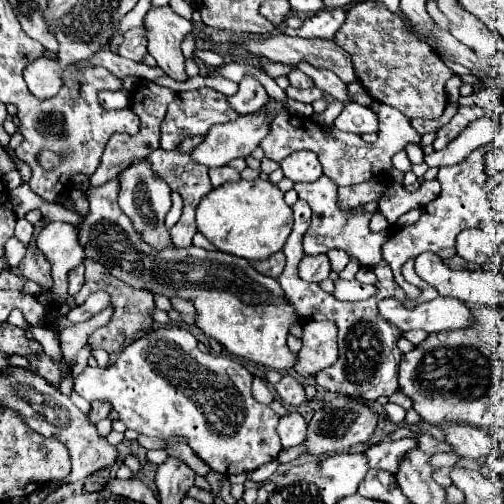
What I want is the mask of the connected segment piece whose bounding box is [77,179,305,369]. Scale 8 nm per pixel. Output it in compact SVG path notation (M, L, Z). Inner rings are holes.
M117 179L87 189L89 211L87 215L81 215L81 223L77 225L79 243L85 249L87 259L99 261L109 275L131 287L147 289L169 299L181 297L191 301L197 311L195 325L207 337L217 339L229 353L263 363L271 369L295 366L298 356L289 350L287 335L291 325L303 323L305 319L299 319L301 315L293 311L293 305L285 299L277 279L261 275L247 259L229 253L207 251L193 245L185 249L149 247L149 243L137 235L131 219L119 209L117 193Z

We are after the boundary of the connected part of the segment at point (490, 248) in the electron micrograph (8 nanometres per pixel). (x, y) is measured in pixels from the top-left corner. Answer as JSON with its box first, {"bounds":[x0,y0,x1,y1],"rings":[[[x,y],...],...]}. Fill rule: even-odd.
{"bounds":[457,229,497,265],"rings":[[[465,229],[457,235],[457,255],[471,261],[471,263],[477,263],[477,265],[483,265],[495,251],[497,251],[497,245],[491,241],[491,237],[481,231],[481,229]]]}

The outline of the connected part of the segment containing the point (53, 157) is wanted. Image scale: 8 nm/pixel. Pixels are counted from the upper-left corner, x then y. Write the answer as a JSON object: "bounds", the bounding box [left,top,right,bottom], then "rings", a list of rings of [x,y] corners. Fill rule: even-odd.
{"bounds":[38,150,61,170],"rings":[[[49,150],[42,151],[38,160],[40,165],[46,170],[52,170],[61,163],[60,157]]]}

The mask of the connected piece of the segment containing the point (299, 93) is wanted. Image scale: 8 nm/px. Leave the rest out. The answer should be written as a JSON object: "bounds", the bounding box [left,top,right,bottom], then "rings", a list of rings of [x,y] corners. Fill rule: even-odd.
{"bounds":[287,87,325,103],"rings":[[[287,87],[287,97],[289,99],[297,99],[297,101],[303,101],[303,103],[313,103],[317,99],[323,99],[325,91],[317,89],[317,87],[311,87],[311,89],[295,89],[295,87]]]}

